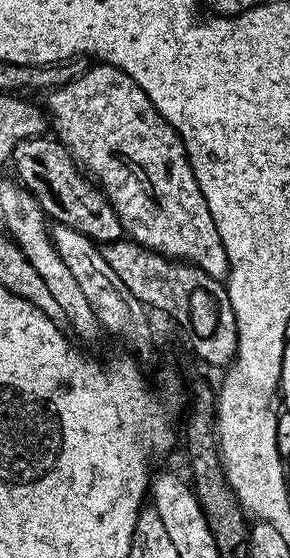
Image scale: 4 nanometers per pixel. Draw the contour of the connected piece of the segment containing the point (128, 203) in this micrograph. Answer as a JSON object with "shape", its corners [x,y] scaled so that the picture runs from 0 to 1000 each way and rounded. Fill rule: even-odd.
{"shape":[[[376,109],[321,118],[334,120],[310,118],[241,149],[166,165],[162,199],[176,208],[179,240],[359,342],[393,382],[417,392],[421,416],[441,427],[510,450],[545,450],[583,464],[659,471],[700,482],[700,489],[772,502],[790,491],[783,446],[769,446],[769,432],[755,432],[741,389],[728,389],[728,375],[714,375],[714,360],[700,360],[686,324],[672,324],[672,310],[617,238],[534,195],[534,188],[521,188],[507,167],[479,159],[438,127],[393,120]]]}

